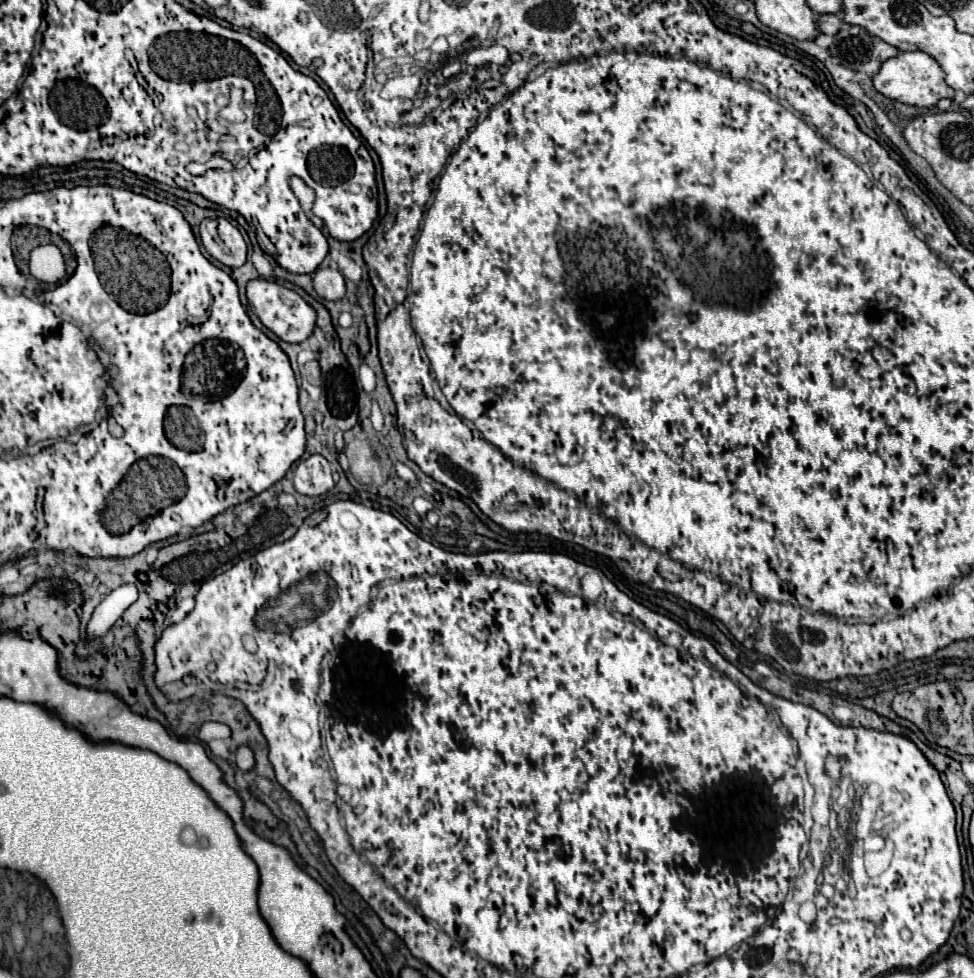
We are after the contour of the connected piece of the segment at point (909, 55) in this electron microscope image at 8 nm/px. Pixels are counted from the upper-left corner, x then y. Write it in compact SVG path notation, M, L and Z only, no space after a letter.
M900 52L898 56L886 60L880 72L874 76L874 88L892 100L920 108L936 106L940 98L954 98L954 90L944 82L940 64L926 52Z

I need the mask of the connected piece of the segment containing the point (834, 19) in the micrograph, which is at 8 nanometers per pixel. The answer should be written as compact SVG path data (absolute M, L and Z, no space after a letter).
M822 14L820 16L820 22L818 22L822 34L828 34L828 36L836 36L838 30L844 26L842 18L836 16L836 14Z

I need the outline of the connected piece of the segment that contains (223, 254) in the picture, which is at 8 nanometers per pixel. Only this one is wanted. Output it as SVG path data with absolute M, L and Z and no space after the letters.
M206 218L200 222L200 238L206 252L224 266L236 268L246 262L248 246L240 230L226 218Z

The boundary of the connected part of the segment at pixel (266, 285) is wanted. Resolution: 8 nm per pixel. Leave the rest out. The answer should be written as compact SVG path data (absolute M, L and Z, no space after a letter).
M254 278L246 286L246 296L248 296L248 302L254 308L256 316L260 318L260 322L270 332L274 332L280 340L284 340L288 344L300 344L314 334L316 310L298 292L294 292L286 286L280 286L276 282L268 282L264 278Z

